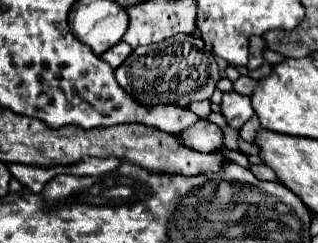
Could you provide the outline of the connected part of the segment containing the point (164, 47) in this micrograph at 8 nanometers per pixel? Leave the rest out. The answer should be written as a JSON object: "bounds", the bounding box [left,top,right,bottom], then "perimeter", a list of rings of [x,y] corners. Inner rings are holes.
{"bounds":[115,33,221,109],"perimeter":[[[177,33],[161,43],[133,49],[133,53],[115,69],[115,79],[123,91],[143,107],[177,105],[187,109],[193,101],[211,99],[221,73],[211,49],[201,37]]]}

